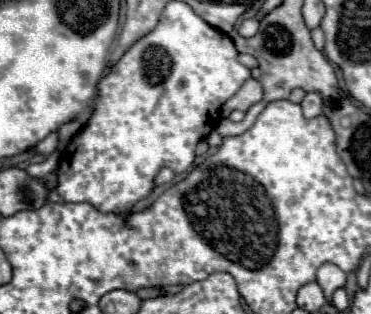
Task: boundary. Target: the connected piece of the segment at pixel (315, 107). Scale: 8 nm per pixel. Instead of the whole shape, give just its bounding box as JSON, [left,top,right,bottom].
[301,93,323,117]

